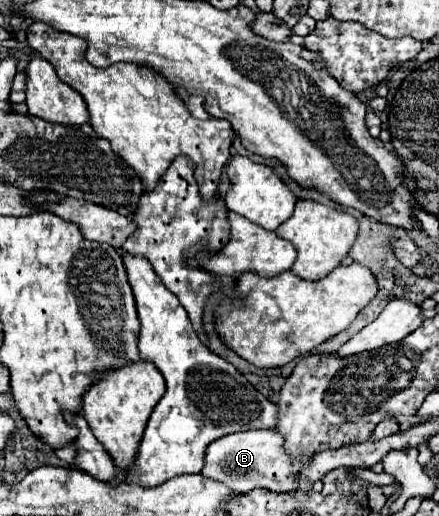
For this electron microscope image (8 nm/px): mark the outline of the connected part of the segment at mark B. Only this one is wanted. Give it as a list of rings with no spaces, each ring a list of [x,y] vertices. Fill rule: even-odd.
[[[253,429],[253,431],[225,435],[209,443],[205,459],[205,475],[211,479],[219,479],[225,485],[231,485],[231,489],[239,493],[249,493],[257,487],[275,493],[283,491],[291,493],[295,491],[295,473],[299,471],[299,465],[307,463],[309,459],[291,461],[281,445],[283,437],[273,429]]]

